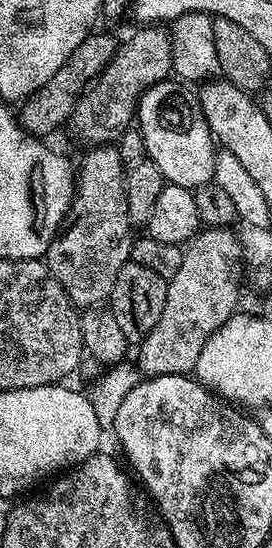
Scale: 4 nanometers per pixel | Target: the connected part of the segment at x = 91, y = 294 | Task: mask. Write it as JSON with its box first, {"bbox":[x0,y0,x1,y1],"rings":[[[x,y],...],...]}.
{"bbox":[43,144,135,308],"rings":[[[113,144],[95,146],[86,149],[85,159],[81,162],[81,170],[75,174],[75,193],[73,202],[65,214],[61,229],[51,240],[49,251],[43,256],[49,271],[63,284],[70,303],[77,308],[93,308],[108,299],[111,288],[115,284],[115,276],[119,276],[119,268],[130,261],[129,253],[135,239],[127,212],[127,196],[125,195],[125,171],[118,147]]]}

